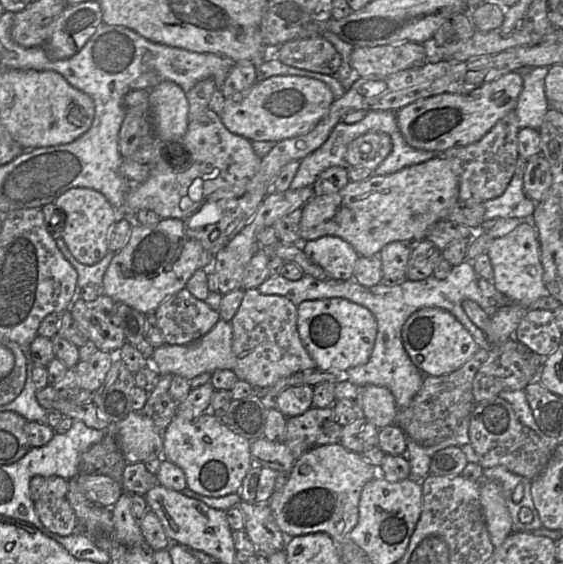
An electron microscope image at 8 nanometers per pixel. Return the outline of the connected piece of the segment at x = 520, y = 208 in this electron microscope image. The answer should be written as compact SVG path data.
M513 175L502 195L484 202L484 221L497 218L529 219L536 203L524 193L523 178Z

